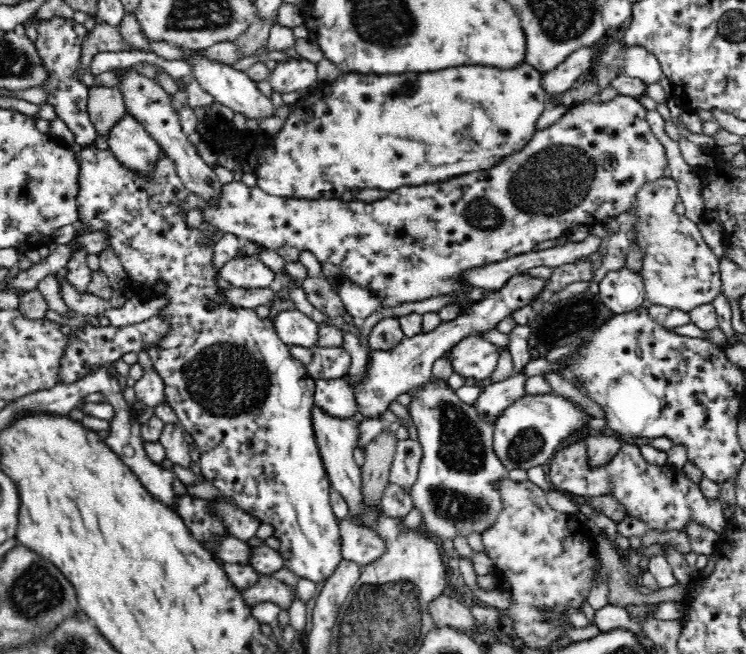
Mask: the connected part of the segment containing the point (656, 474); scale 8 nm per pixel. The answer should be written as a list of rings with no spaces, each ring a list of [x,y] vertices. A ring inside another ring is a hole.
[[[572,440],[554,453],[548,474],[552,486],[562,488],[567,495],[602,496],[611,492],[626,513],[640,520],[647,529],[687,531],[690,526],[700,526],[718,534],[727,523],[723,504],[718,499],[702,495],[699,484],[688,479],[682,468],[673,470],[667,465],[648,463],[640,447],[632,441],[623,444],[606,464],[592,467],[588,463],[586,440]]]

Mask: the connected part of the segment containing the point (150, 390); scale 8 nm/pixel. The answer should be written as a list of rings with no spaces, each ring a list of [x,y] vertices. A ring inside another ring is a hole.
[[[138,351],[137,356],[138,362],[144,368],[144,376],[134,384],[134,393],[138,401],[142,401],[148,406],[156,407],[156,405],[165,400],[163,393],[164,381],[154,371],[154,365],[148,352]]]

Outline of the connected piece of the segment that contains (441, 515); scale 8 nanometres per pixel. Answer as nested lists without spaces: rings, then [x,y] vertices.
[[[438,380],[424,386],[412,388],[409,392],[411,402],[407,410],[416,426],[418,443],[423,456],[417,472],[417,480],[410,490],[414,507],[422,513],[422,531],[440,542],[444,538],[453,540],[457,534],[467,538],[470,532],[487,531],[496,524],[502,505],[498,492],[500,481],[508,479],[508,470],[496,456],[493,445],[493,423],[482,420],[473,405],[462,401],[459,392],[451,390],[448,385]]]

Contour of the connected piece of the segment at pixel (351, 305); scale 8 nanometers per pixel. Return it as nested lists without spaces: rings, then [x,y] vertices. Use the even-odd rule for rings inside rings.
[[[338,280],[338,290],[345,310],[355,319],[364,320],[382,308],[380,299],[352,281]]]

